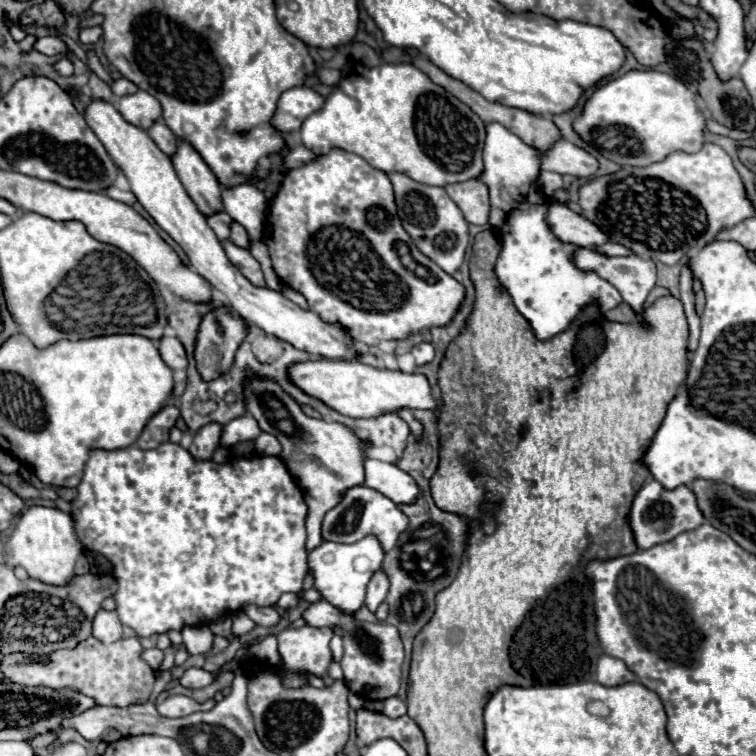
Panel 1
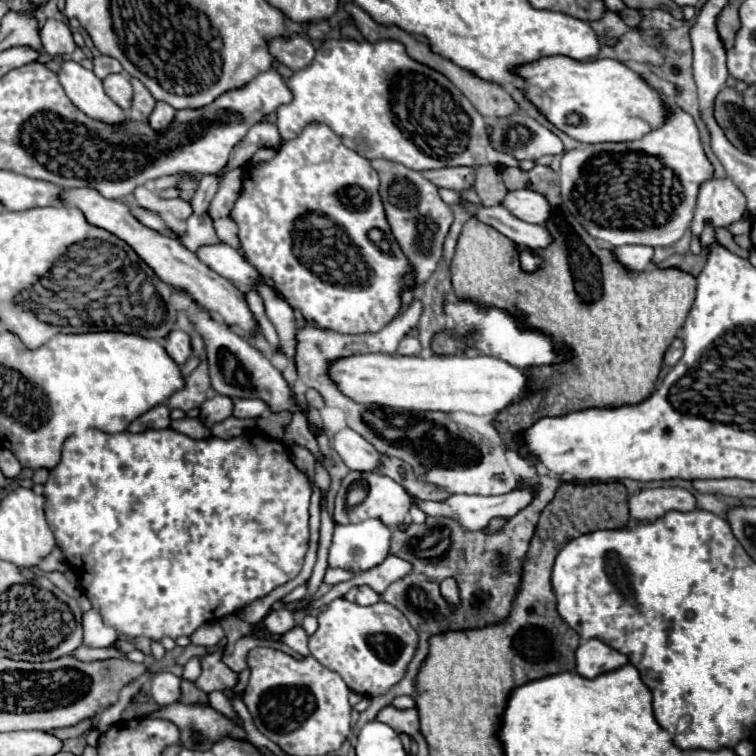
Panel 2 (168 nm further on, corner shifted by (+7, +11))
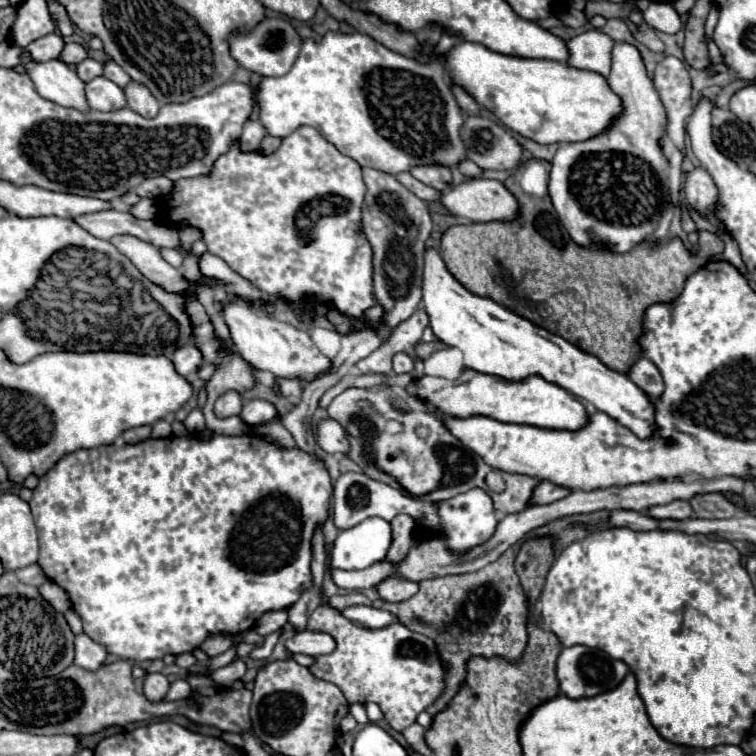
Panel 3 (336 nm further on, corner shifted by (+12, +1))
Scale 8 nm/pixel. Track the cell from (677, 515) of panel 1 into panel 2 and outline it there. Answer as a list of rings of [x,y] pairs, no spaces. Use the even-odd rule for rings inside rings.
[[[683,487],[643,489],[629,497],[629,511],[635,521],[655,521],[667,511],[693,511],[695,497]]]

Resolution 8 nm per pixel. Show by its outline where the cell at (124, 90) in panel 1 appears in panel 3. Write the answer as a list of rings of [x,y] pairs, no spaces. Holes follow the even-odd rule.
[[[84,59],[82,63],[78,63],[76,73],[78,73],[78,77],[80,77],[84,83],[88,83],[88,81],[92,81],[94,77],[102,77],[102,75],[104,75],[104,65],[98,63],[98,61],[94,61],[94,59]]]

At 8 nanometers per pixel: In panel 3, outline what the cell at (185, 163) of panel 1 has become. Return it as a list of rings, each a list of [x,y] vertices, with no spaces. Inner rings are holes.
[[[130,83],[126,89],[126,99],[128,99],[128,107],[132,111],[136,111],[138,115],[152,119],[158,115],[160,111],[160,103],[152,97],[152,93],[146,87],[140,87],[140,83]]]

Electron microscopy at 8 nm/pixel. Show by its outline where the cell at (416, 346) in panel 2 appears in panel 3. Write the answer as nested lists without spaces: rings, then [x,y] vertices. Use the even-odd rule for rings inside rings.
[[[398,353],[394,357],[394,373],[410,373],[414,369],[414,359],[408,353]]]

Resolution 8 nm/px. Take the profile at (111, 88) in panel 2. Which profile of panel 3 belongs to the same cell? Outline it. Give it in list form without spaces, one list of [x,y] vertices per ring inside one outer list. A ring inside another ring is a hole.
[[[106,77],[92,79],[92,83],[86,83],[86,99],[92,109],[96,111],[118,111],[126,105],[126,95],[116,83],[112,83]]]

